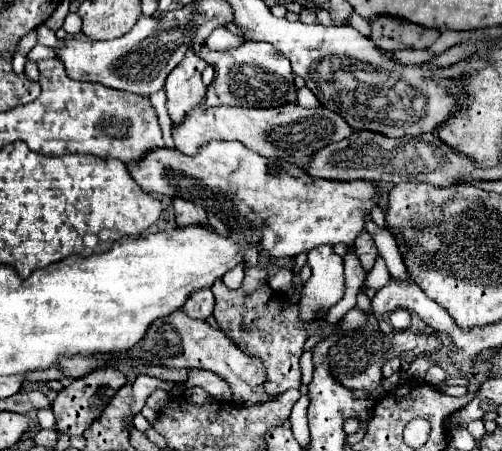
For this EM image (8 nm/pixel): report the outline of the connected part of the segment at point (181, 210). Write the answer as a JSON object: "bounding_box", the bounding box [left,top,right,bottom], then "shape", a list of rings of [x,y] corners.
{"bounding_box":[173,198,209,226],"shape":[[[173,198],[173,210],[175,210],[175,220],[177,226],[187,226],[187,224],[209,224],[205,210],[189,200],[183,198]]]}

